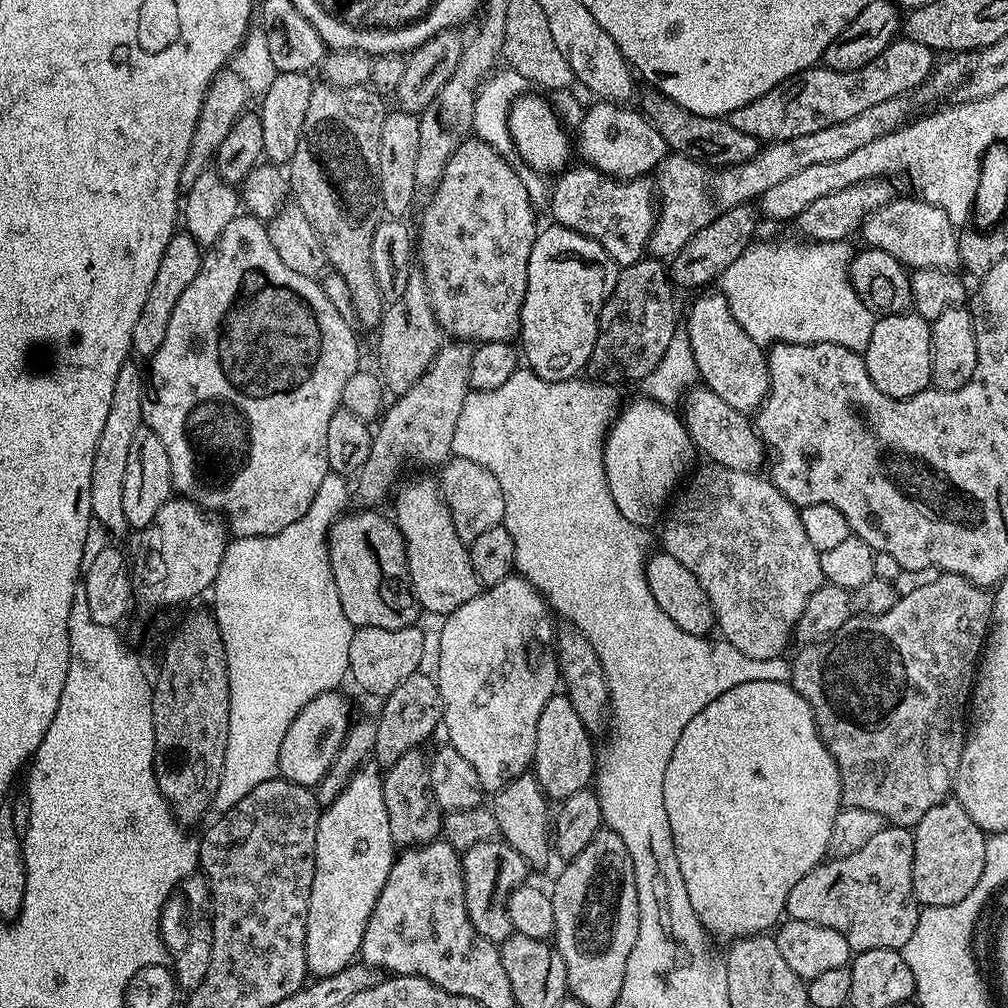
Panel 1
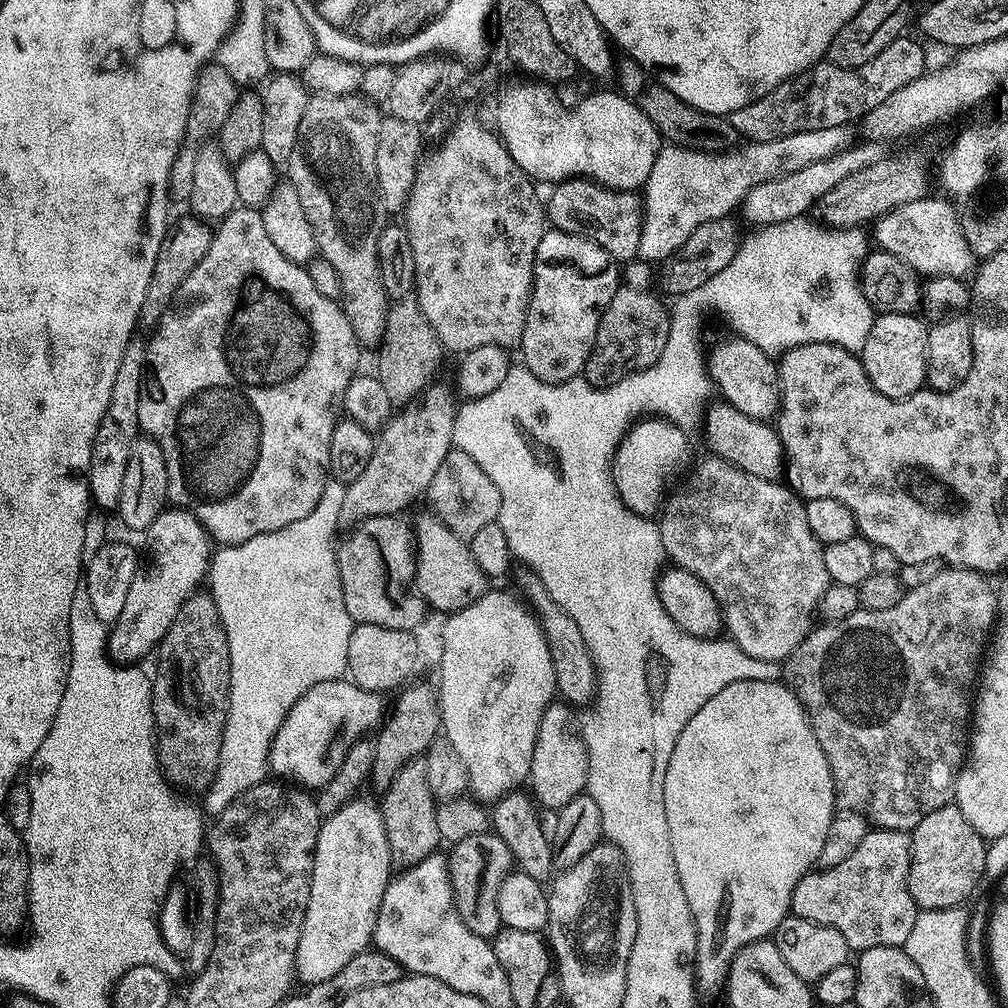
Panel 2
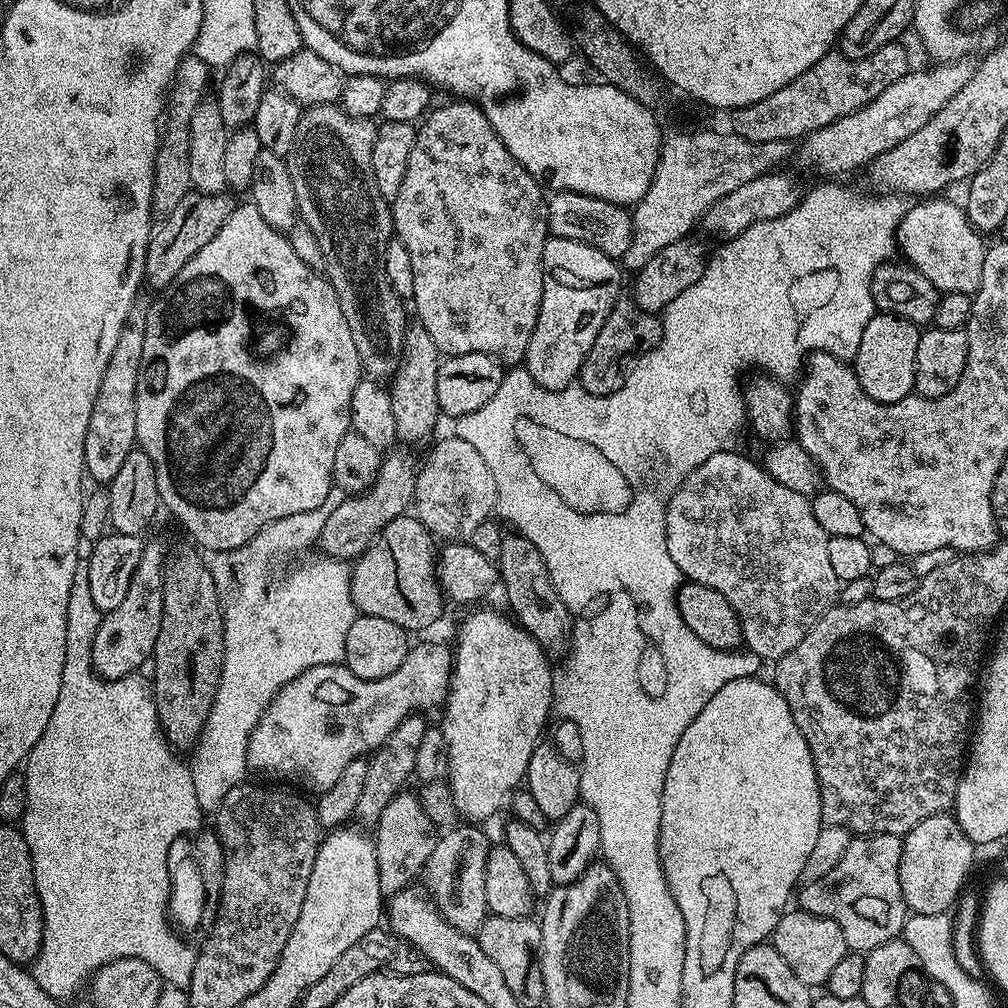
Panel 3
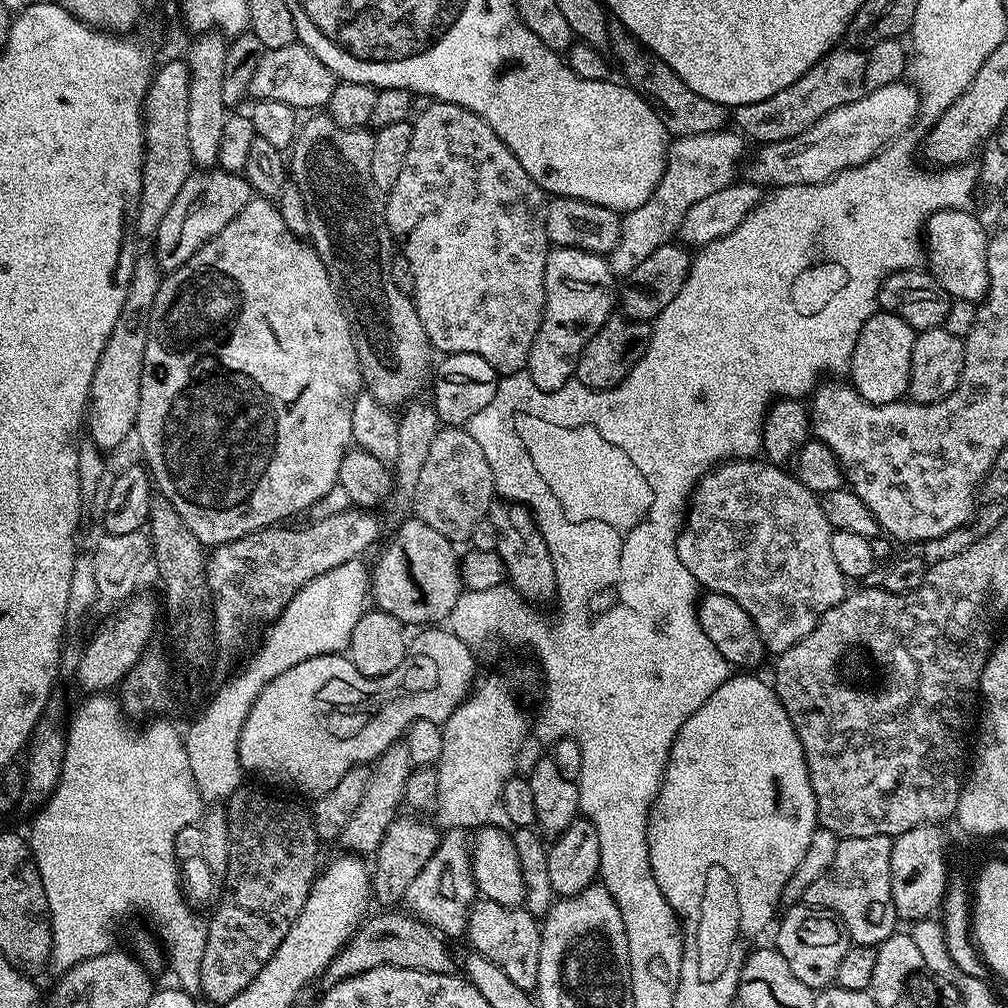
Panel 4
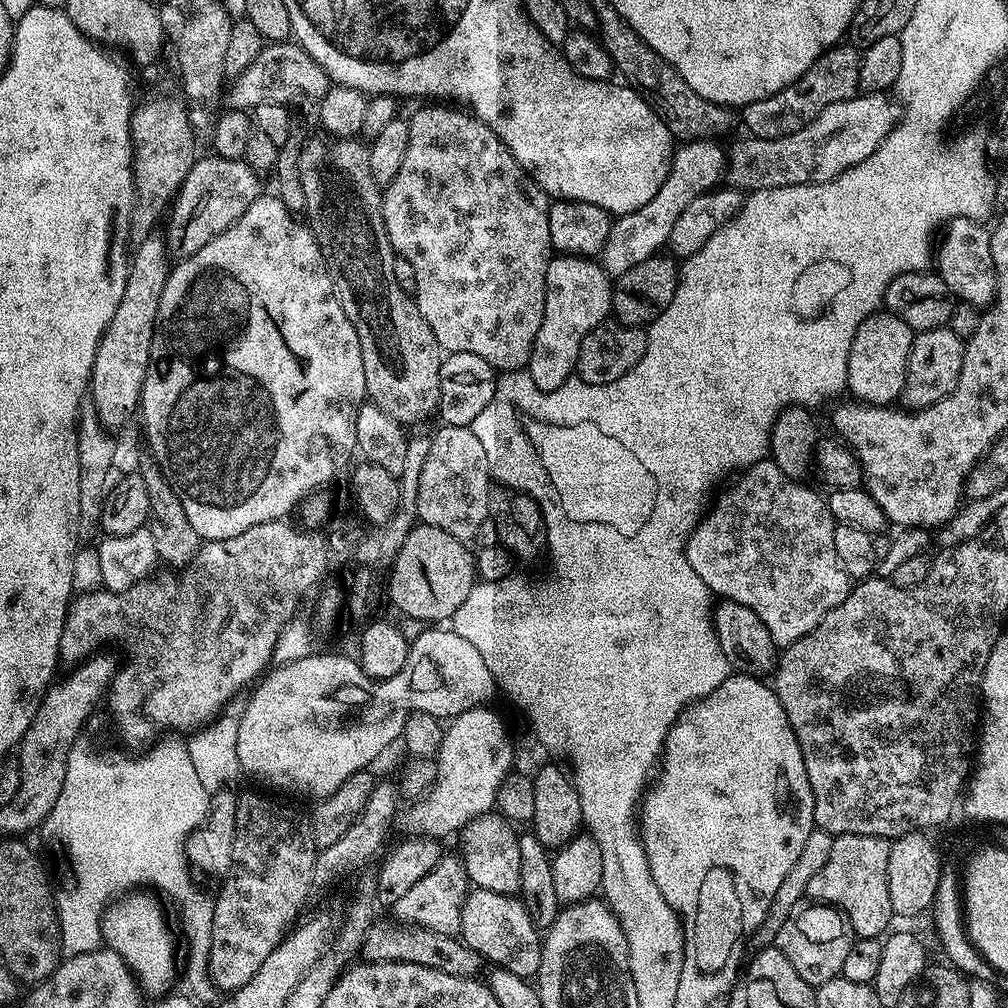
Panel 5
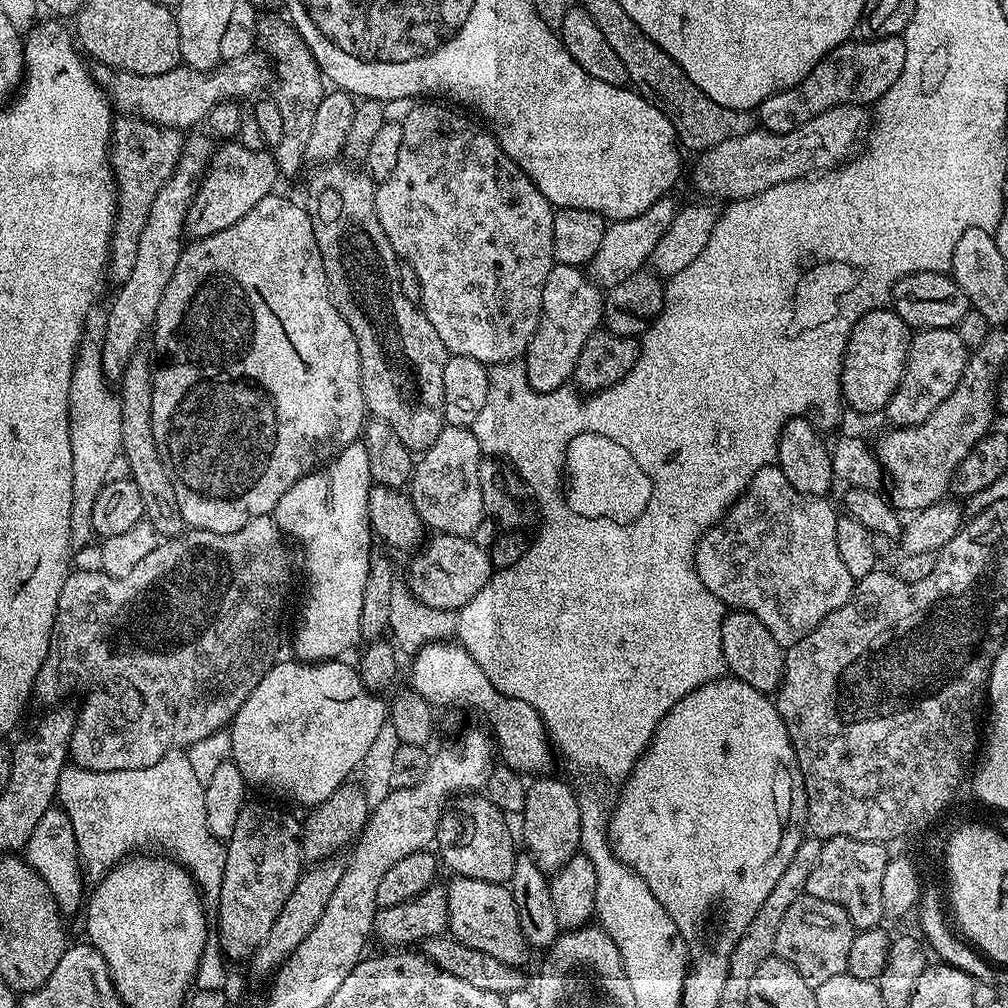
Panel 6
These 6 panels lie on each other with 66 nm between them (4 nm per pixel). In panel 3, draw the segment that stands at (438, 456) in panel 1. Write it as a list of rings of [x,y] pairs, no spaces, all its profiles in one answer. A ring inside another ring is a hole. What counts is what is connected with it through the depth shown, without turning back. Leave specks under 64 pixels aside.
[[[389,451],[381,459],[376,481],[368,491],[349,495],[338,506],[338,510],[334,510],[330,518],[326,518],[326,526],[322,526],[322,534],[318,541],[318,548],[324,551],[321,553],[325,557],[341,562],[355,561],[356,557],[364,553],[366,546],[372,543],[372,539],[384,529],[386,522],[409,511],[416,494],[418,460],[416,462],[408,452],[396,451]]]

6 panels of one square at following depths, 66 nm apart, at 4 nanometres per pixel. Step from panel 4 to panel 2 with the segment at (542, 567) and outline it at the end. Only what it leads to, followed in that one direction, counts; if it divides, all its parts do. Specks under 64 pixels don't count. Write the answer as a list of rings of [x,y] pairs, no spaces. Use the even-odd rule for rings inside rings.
[[[531,570],[517,571],[516,584],[520,587],[519,595],[530,609],[537,623],[540,624],[542,634],[546,638],[546,646],[550,650],[550,662],[554,662],[554,678],[557,693],[569,700],[567,703],[584,706],[591,701],[596,689],[596,667],[592,662],[592,655],[586,646],[586,638],[582,638],[582,630],[578,630],[578,622],[558,606],[554,598],[550,598],[550,590],[538,578],[538,574]],[[572,703],[572,704],[571,704]]]

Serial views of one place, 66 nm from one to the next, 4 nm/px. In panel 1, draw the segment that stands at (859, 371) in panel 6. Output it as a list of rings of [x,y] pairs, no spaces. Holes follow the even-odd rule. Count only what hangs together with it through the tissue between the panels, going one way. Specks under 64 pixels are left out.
[[[915,311],[884,314],[872,325],[872,333],[862,353],[870,382],[882,394],[905,400],[923,392],[932,382],[932,326]]]

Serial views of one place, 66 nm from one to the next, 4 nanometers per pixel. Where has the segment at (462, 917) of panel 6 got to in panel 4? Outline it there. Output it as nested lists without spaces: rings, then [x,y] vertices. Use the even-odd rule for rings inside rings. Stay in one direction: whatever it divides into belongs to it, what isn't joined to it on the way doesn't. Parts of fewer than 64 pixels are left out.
[[[485,898],[477,899],[468,915],[466,940],[472,943],[471,951],[485,956],[498,966],[519,988],[535,989],[538,982],[538,954],[540,953],[540,929],[537,917],[531,916],[527,908],[507,908]]]

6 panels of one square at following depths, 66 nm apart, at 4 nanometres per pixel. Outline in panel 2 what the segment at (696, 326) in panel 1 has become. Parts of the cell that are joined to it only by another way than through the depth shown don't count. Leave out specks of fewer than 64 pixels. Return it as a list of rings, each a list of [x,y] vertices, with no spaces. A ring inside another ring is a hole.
[[[732,338],[729,344],[720,345],[713,353],[709,353],[707,359],[708,373],[713,383],[720,389],[724,388],[727,403],[731,404],[742,414],[752,419],[771,421],[780,410],[780,370],[777,361],[769,353],[763,352],[758,346],[754,346],[748,340]]]

